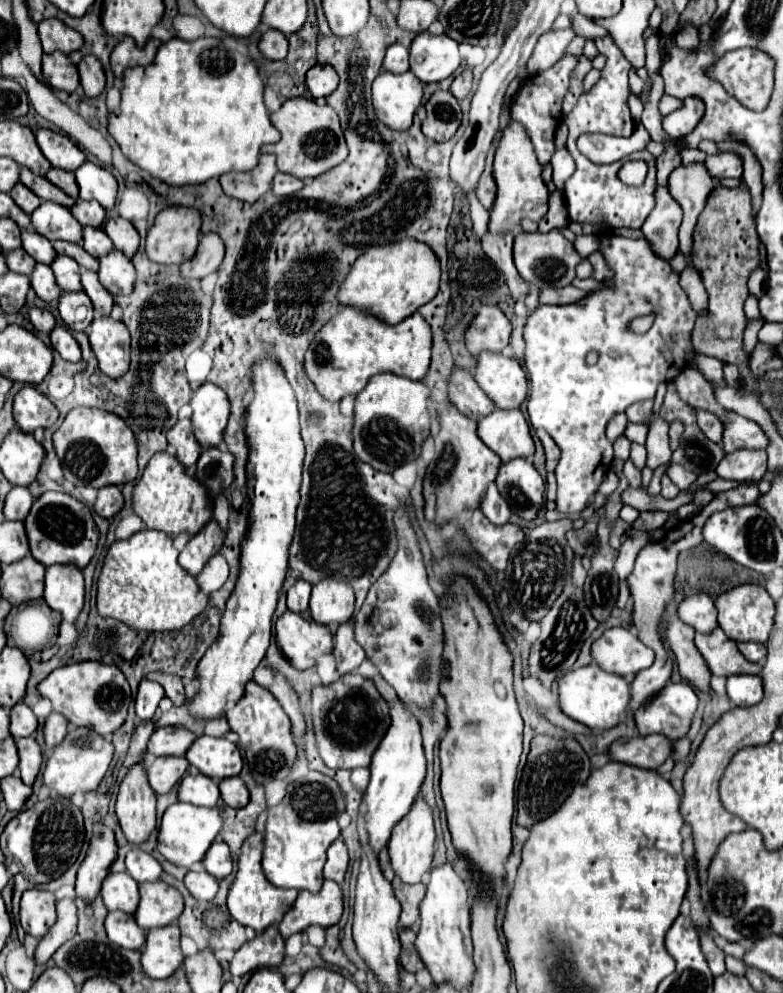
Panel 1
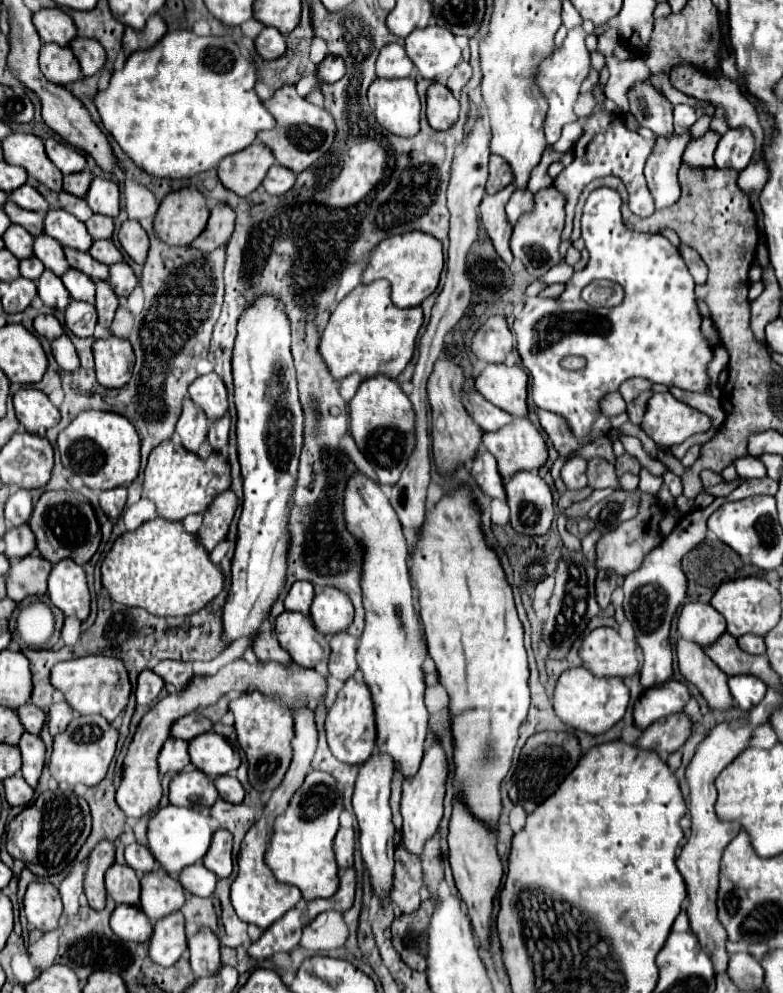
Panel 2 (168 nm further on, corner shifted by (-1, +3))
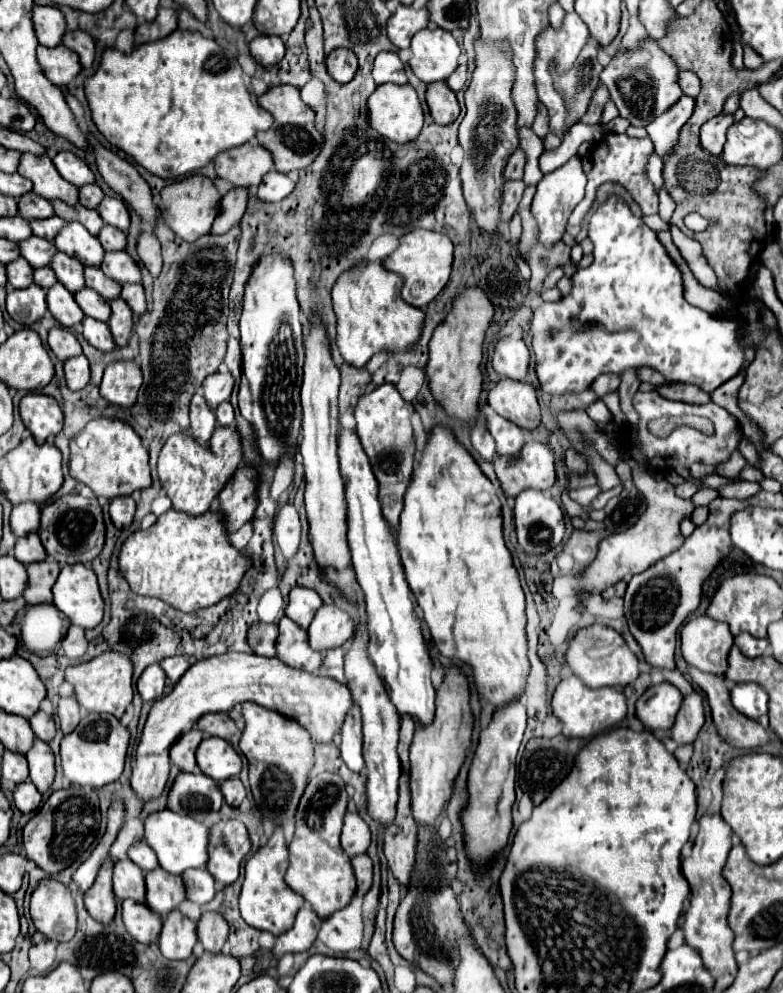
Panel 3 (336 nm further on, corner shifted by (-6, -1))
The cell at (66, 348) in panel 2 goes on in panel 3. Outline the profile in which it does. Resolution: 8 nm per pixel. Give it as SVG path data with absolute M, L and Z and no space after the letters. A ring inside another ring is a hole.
M78 355L78 357L72 357L70 361L64 361L64 373L66 373L66 383L72 391L80 391L90 383L88 359L84 355Z

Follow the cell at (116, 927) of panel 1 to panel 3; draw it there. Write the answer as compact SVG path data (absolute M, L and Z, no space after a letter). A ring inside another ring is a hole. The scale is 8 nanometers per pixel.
M124 901L122 903L122 919L128 929L128 933L140 941L140 943L156 943L160 929L162 929L162 917L158 913L152 913L144 903L138 901Z

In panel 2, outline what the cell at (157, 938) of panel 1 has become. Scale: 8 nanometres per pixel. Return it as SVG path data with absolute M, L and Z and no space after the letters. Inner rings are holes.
M181 911L171 913L163 917L163 921L155 923L149 941L149 957L157 965L163 967L175 965L185 949L187 949L187 939L185 939L185 921Z

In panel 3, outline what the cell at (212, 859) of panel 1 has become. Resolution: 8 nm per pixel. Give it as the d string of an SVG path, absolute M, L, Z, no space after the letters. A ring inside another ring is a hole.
M218 821L210 827L206 869L220 885L230 885L238 879L240 865L250 849L252 843L242 821Z

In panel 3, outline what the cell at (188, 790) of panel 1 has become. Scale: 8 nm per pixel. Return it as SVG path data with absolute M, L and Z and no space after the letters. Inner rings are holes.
M178 773L168 791L166 807L206 821L208 813L218 813L222 805L222 793L218 783L204 773Z

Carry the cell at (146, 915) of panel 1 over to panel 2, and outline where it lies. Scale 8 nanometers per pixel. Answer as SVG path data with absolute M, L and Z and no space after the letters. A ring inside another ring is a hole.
M155 869L141 877L141 909L155 923L185 903L185 891L179 881L171 879L163 869Z

